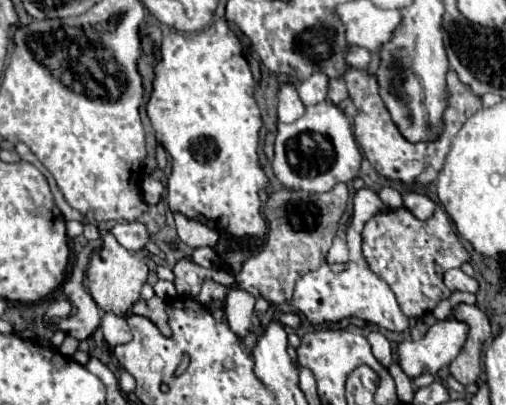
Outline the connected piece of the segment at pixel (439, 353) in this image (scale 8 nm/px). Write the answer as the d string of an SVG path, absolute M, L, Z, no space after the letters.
M449 317L437 321L421 341L403 341L397 349L401 369L415 379L421 373L437 373L447 367L467 341L467 323Z

